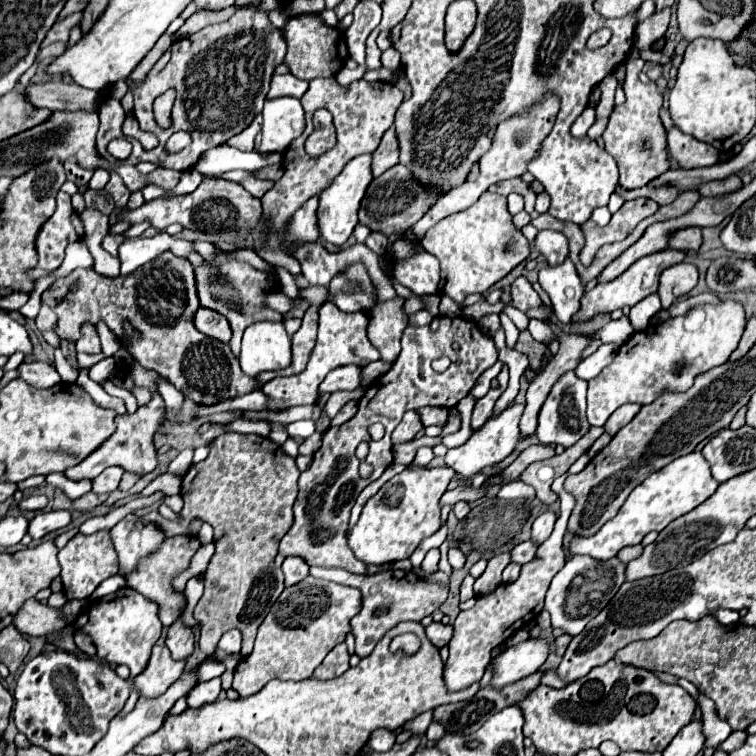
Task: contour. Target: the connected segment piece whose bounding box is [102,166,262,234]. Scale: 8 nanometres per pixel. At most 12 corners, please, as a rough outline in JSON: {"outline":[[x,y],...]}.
{"outline":[[111,168],[106,192],[122,220],[166,230],[250,234],[260,198],[240,182],[208,178],[194,192],[128,208],[130,190]]}

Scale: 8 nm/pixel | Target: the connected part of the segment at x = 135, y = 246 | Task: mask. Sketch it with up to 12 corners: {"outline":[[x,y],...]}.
{"outline":[[166,231],[128,238],[118,248],[122,276],[160,252],[190,256],[194,242]]}

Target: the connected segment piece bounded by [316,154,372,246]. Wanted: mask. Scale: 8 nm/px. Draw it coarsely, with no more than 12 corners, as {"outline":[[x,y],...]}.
{"outline":[[356,156],[318,198],[320,238],[342,246],[372,180]]}

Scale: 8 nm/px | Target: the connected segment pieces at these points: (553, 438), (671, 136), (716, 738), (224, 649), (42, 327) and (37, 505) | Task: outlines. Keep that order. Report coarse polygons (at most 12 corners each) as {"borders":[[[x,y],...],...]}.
{"borders":[[[574,370],[552,386],[538,414],[542,444],[576,444],[588,382]],[[668,130],[668,150],[680,168],[718,162],[712,144]],[[700,696],[704,748],[718,748],[730,736],[728,722],[718,718],[716,704]],[[228,630],[222,634],[214,660],[224,654],[240,652],[242,632]],[[42,304],[36,318],[40,332],[54,332],[58,324],[54,314],[46,304]],[[30,496],[18,504],[18,510],[44,510],[46,496]]]}

